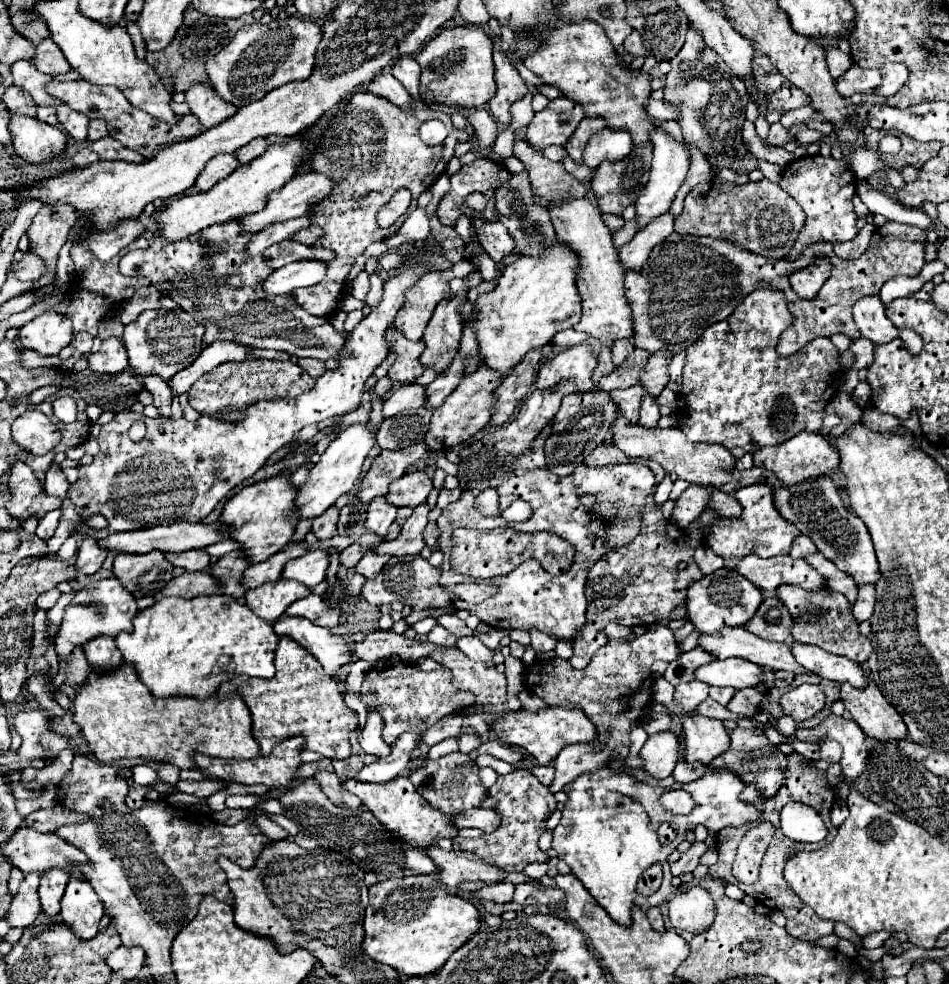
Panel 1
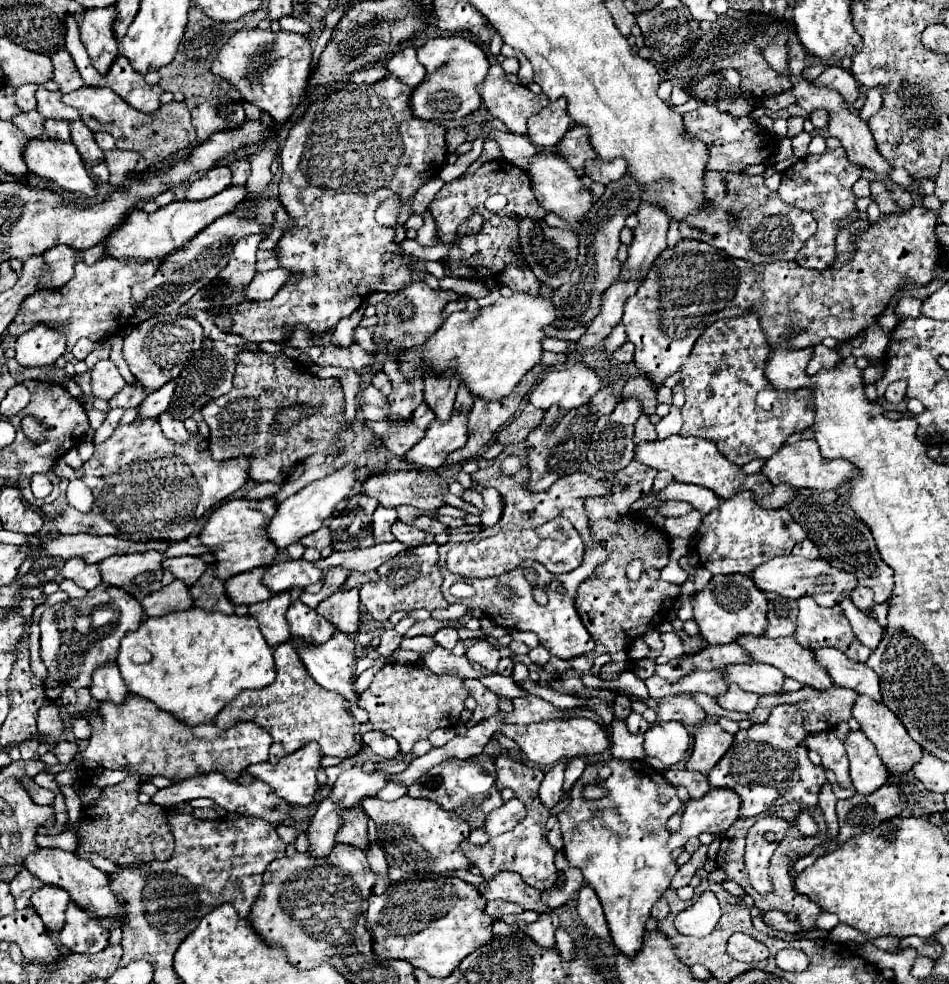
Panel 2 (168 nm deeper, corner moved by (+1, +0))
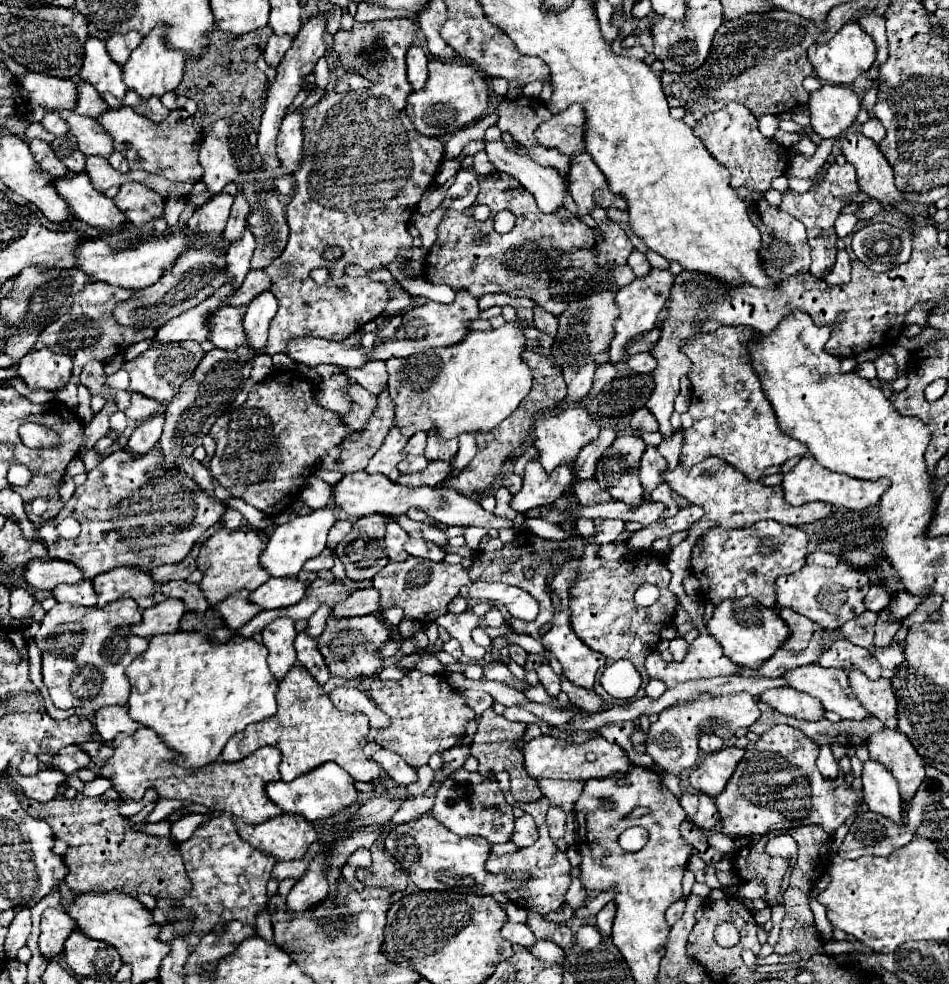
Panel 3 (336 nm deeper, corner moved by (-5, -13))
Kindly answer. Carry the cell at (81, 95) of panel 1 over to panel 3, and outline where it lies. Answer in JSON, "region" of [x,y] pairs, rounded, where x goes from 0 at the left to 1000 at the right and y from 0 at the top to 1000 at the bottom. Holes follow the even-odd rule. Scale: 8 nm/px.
{"region":[[[126,108],[122,112],[116,110],[107,114],[101,122],[118,138],[120,150],[135,163],[137,173],[154,173],[188,185],[213,179],[213,169],[209,165],[211,134],[204,130],[202,120],[196,112],[181,112],[175,122],[164,126],[160,122],[154,122],[154,118],[143,116],[139,110]]]}

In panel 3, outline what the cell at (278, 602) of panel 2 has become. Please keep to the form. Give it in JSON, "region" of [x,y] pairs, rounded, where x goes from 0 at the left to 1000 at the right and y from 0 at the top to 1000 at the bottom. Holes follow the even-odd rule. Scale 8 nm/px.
{"region":[[[291,628],[276,640],[276,650],[282,659],[282,677],[291,691],[297,691],[299,685],[312,675],[310,648],[312,640],[306,628]]]}

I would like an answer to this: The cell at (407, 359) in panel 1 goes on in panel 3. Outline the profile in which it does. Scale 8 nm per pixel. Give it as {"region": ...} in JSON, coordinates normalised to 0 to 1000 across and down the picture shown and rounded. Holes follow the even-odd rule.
{"region":[[[413,433],[407,447],[405,447],[405,451],[400,453],[400,457],[390,467],[386,480],[388,482],[405,482],[405,484],[409,484],[411,488],[417,490],[419,484],[421,484],[417,474],[419,474],[421,467],[428,465],[428,461],[424,461],[428,449],[430,449],[430,445],[421,441],[419,433]]]}

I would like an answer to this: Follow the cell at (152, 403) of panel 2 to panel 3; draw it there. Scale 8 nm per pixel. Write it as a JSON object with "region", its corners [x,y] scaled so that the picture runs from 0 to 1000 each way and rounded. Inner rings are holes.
{"region":[[[166,421],[166,423],[160,423],[160,425],[152,427],[152,429],[139,439],[133,455],[135,455],[137,459],[143,459],[143,461],[156,459],[156,457],[166,449],[166,445],[171,443],[171,425],[173,425],[173,421]]]}

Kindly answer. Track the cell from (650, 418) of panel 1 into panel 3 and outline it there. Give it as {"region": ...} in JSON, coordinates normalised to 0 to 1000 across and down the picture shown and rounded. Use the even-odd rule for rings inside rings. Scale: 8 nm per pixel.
{"region":[[[683,453],[674,467],[674,476],[672,476],[674,490],[683,502],[698,490],[698,480],[702,476],[704,476],[704,472],[698,465],[698,461],[691,457],[691,453]]]}

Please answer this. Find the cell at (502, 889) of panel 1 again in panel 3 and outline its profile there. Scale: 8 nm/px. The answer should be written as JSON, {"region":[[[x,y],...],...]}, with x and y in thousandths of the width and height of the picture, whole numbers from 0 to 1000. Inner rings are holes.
{"region":[[[533,937],[527,945],[527,949],[540,957],[540,959],[548,959],[548,961],[561,961],[565,957],[561,945],[554,939],[544,939],[544,937]]]}

